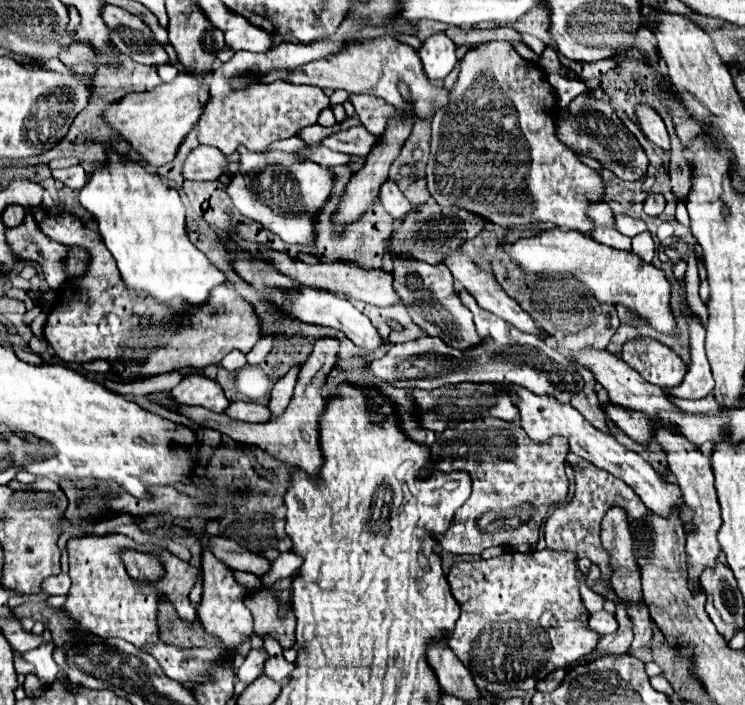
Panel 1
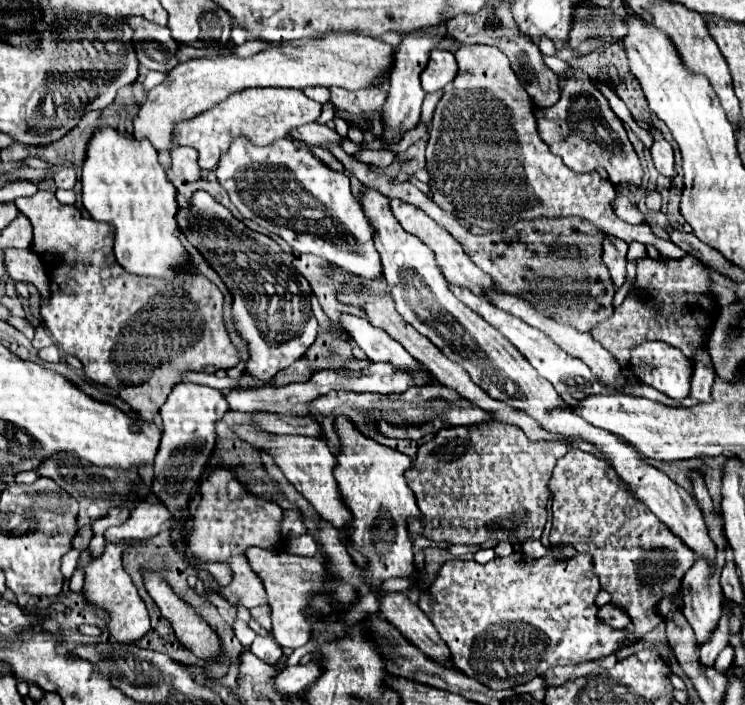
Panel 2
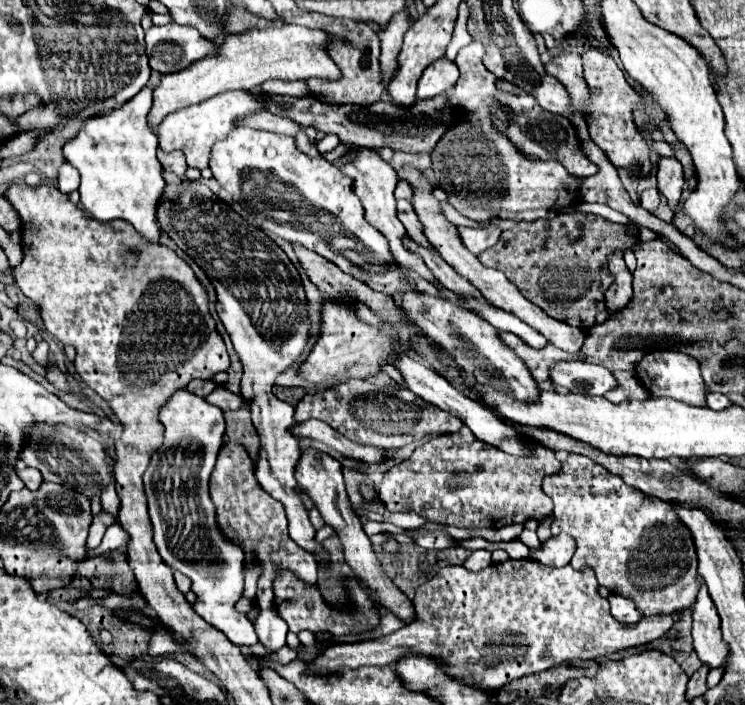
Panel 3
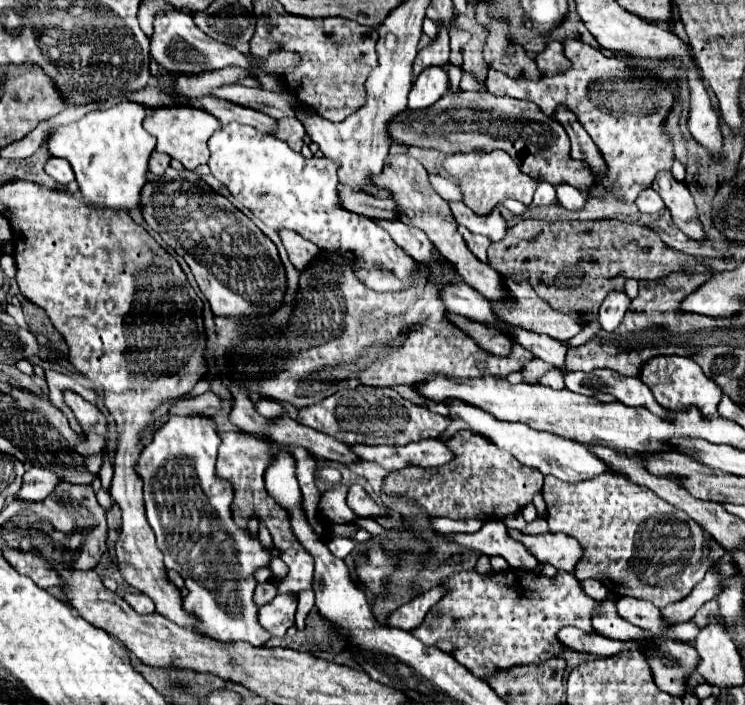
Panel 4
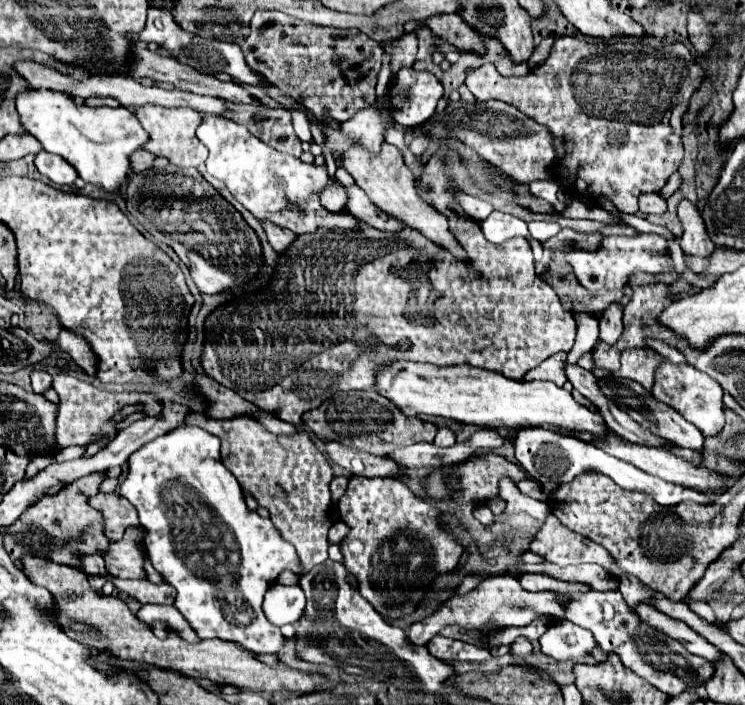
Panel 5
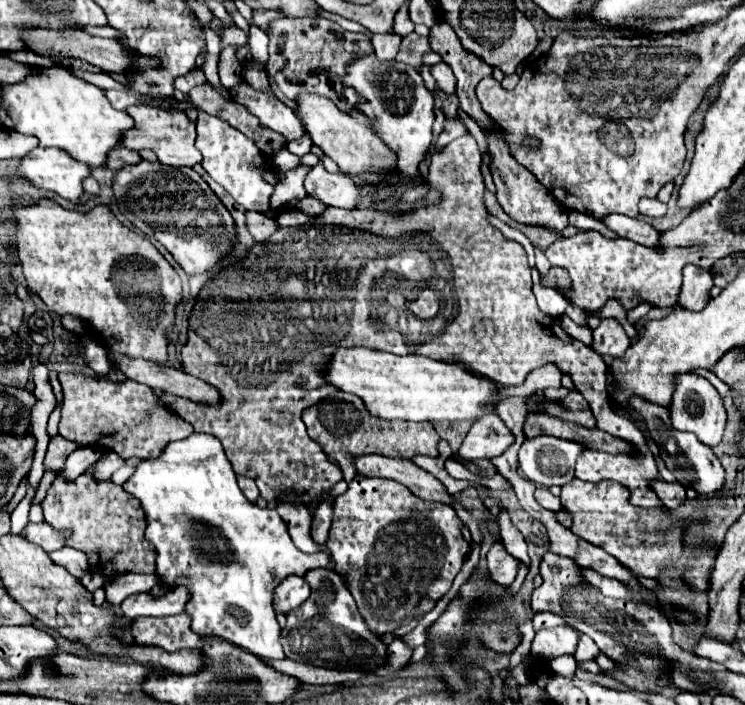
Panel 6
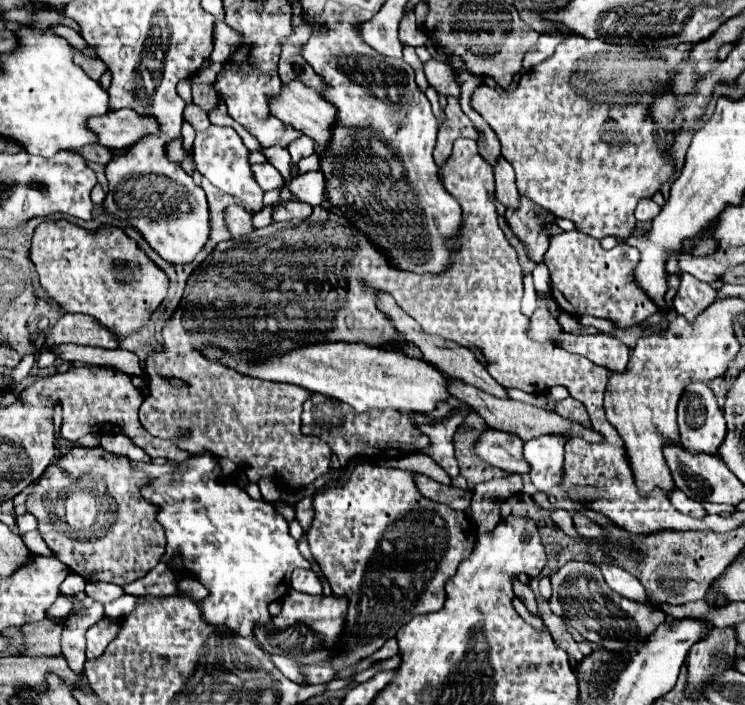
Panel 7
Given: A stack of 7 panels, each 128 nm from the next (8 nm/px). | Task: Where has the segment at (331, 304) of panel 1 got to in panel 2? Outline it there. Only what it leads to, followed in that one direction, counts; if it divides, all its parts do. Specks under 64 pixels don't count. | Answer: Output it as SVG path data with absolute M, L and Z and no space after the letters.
M344 314L342 316L342 324L350 332L354 342L366 352L366 356L372 362L390 362L394 368L398 368L398 370L406 372L408 376L412 376L414 386L436 384L436 378L434 378L432 372L428 372L418 360L414 360L384 330L372 328L372 324L368 324L366 318Z

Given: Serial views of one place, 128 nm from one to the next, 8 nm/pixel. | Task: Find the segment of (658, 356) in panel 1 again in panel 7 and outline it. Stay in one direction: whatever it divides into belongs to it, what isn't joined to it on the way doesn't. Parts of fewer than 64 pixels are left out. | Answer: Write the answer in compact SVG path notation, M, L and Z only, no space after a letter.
M692 382L684 390L684 396L678 404L678 426L680 426L680 442L692 454L716 454L722 440L726 438L726 420L716 404L712 390L706 384Z

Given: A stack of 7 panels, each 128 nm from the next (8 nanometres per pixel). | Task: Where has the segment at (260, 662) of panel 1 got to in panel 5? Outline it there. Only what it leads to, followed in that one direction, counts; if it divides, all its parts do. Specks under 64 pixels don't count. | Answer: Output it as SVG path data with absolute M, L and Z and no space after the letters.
M272 584L264 596L264 614L276 626L294 624L302 616L304 604L306 598L300 586Z

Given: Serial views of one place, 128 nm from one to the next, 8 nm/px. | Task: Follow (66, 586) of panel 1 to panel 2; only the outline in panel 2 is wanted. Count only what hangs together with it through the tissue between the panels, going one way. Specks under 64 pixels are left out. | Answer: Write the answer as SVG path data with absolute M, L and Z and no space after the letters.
M71 549L62 557L61 571L64 575L64 580L68 581L74 573L77 562L80 556L80 551Z

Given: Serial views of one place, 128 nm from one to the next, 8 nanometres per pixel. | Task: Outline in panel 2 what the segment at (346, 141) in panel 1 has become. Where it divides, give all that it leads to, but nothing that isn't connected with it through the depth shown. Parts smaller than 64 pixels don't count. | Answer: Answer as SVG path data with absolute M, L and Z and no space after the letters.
M316 122L312 124L304 124L300 128L294 128L290 130L290 138L296 138L296 140L304 140L306 144L326 144L326 142L334 142L334 144L342 144L342 138L330 130L328 126L320 126Z

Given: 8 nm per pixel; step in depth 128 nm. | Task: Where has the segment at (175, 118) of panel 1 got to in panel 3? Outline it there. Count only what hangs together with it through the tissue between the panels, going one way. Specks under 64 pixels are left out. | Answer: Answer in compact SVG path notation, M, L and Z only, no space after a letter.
M262 24L260 28L242 32L240 36L228 36L220 46L220 56L198 60L192 68L166 74L162 84L154 90L154 106L148 114L148 124L156 128L166 114L200 104L220 92L252 90L270 78L280 80L306 80L306 78L340 78L340 70L324 52L328 34L304 26L290 24Z

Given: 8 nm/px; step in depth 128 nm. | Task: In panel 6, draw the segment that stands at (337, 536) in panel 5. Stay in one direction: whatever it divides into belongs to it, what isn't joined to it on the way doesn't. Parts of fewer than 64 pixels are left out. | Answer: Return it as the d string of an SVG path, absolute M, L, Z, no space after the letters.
M280 502L280 504L276 504L276 512L284 518L286 526L290 528L290 536L292 536L294 544L302 552L319 552L326 548L326 543L318 546L312 540L309 529L312 524L312 517L307 508L300 502Z

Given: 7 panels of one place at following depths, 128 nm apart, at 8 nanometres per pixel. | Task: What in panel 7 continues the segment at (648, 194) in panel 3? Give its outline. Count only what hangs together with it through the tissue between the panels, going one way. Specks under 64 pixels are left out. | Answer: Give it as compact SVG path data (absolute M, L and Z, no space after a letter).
M644 198L644 200L640 200L640 204L636 208L636 220L650 222L656 216L656 212L660 212L660 206L656 202L652 202L650 198Z

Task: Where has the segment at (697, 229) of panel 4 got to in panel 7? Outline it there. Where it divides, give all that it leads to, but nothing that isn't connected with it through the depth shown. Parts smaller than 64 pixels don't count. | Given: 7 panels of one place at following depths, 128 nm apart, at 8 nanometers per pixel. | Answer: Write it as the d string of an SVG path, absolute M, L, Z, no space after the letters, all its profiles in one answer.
M684 274L672 304L676 314L684 316L688 322L694 322L696 316L704 312L714 300L716 300L716 290L710 284L704 284L694 276Z

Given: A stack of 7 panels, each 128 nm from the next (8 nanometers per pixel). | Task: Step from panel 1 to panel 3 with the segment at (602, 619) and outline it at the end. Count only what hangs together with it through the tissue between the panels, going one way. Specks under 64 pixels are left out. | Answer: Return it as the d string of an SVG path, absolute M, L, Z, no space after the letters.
M612 594L612 596L608 598L608 602L610 602L610 612L612 612L612 616L614 616L616 620L624 622L624 624L632 624L632 622L638 622L638 620L642 618L642 612L636 610L636 604L634 604L632 600L624 598L624 596Z

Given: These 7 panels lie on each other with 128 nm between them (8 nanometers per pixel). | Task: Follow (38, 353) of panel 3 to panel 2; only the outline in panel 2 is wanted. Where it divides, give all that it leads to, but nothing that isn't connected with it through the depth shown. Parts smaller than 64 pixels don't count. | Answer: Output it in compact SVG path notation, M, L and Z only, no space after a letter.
M38 326L38 328L36 328L36 336L34 336L34 340L32 340L32 346L34 346L36 350L42 350L42 348L46 348L46 346L50 346L50 344L54 344L52 336L46 332L44 326Z

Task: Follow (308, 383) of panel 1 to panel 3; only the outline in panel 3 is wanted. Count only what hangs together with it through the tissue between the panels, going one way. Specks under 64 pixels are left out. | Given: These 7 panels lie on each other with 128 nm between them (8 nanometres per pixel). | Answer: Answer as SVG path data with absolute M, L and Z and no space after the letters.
M308 449L298 460L296 464L296 480L298 480L298 486L302 492L306 492L316 508L320 510L322 518L326 524L330 524L336 534L340 536L342 544L344 544L344 554L346 554L346 562L350 564L350 568L358 574L358 578L368 584L368 588L372 592L376 592L380 596L380 602L390 610L394 612L398 618L406 620L406 622L412 622L416 618L414 614L414 606L412 602L392 584L392 580L382 572L382 566L376 558L376 552L372 548L372 542L368 540L366 532L362 530L362 524L360 524L360 518L354 514L350 502L348 502L348 496L346 496L346 488L344 488L344 478L342 478L342 468L340 468L340 462L336 458L326 458L326 454L322 454L315 449Z

